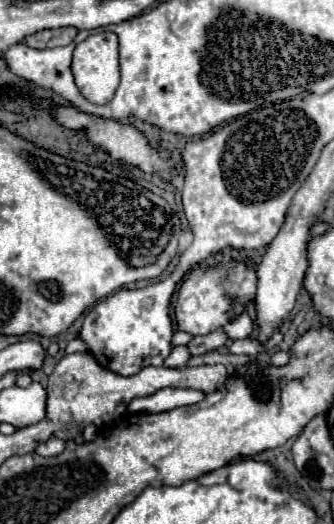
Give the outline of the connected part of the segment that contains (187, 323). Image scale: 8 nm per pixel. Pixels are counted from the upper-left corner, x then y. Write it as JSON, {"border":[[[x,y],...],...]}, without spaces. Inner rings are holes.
{"border":[[[229,262],[221,268],[195,268],[191,270],[185,280],[181,282],[181,288],[177,292],[177,302],[175,302],[175,318],[179,324],[179,330],[185,330],[193,336],[203,336],[219,326],[223,326],[229,334],[229,338],[247,338],[255,322],[249,318],[249,314],[241,314],[237,320],[229,320],[229,308],[231,308],[231,296],[237,296],[241,302],[249,302],[255,296],[257,288],[257,274],[253,268],[247,268],[243,262]]]}

